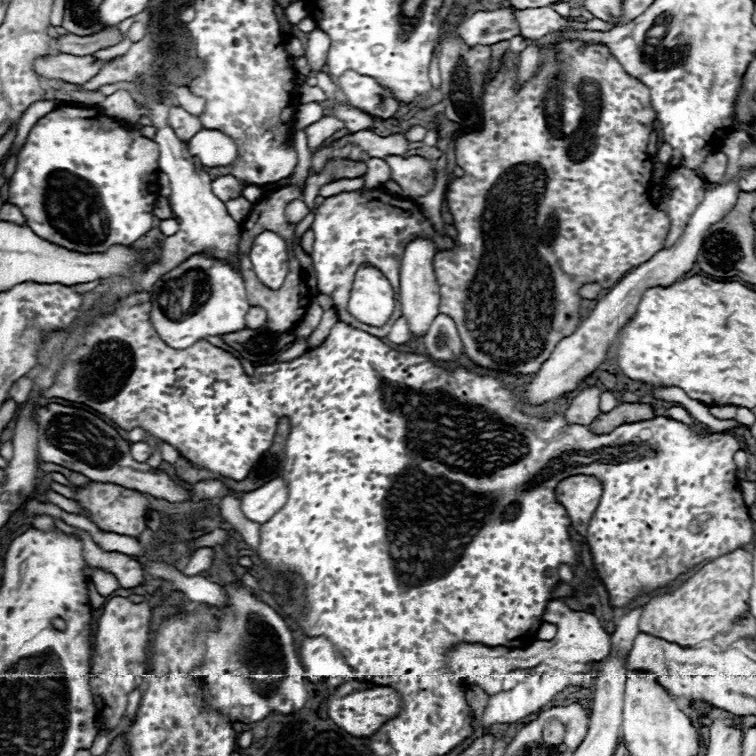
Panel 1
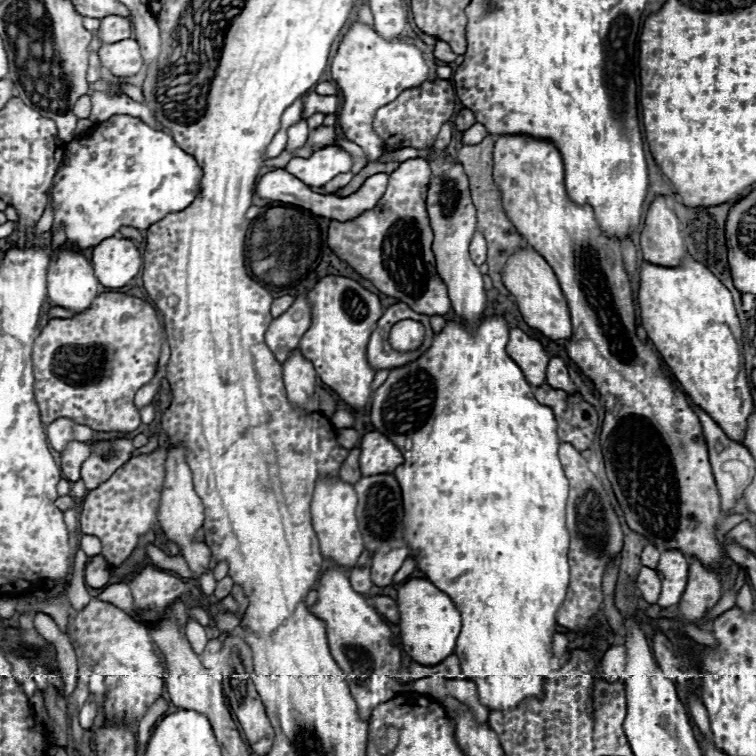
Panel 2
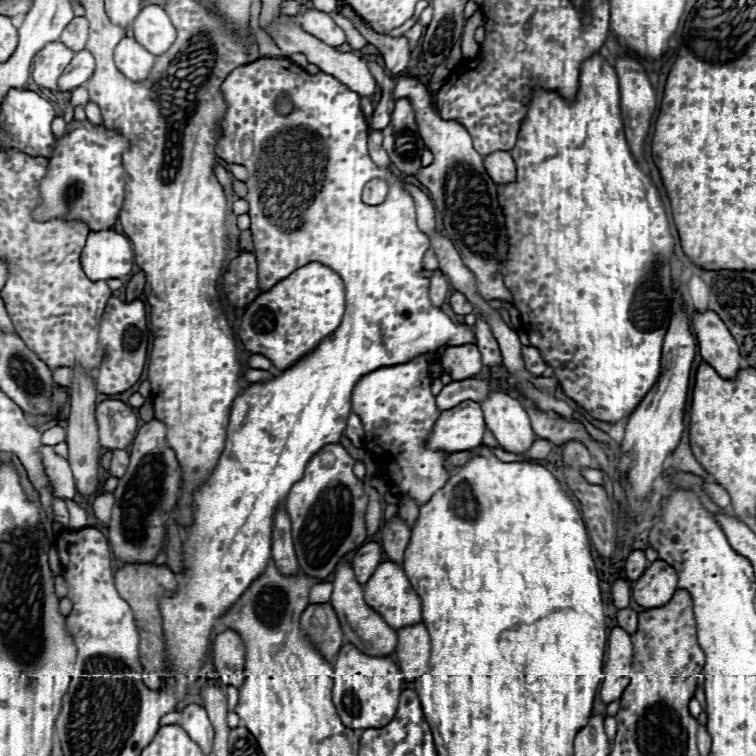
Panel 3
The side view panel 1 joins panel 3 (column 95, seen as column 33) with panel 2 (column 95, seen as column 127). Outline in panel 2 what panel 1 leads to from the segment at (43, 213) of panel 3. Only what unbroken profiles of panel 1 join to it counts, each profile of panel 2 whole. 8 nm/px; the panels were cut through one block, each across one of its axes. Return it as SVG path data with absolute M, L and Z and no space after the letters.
M112 116L106 122L96 124L94 130L84 138L66 144L62 164L48 190L50 206L54 212L50 234L54 234L58 226L62 226L66 232L66 244L84 250L114 236L122 226L146 230L166 214L188 208L188 204L192 204L200 190L200 176L202 168L196 164L194 156L178 148L170 134L152 128L134 116Z

